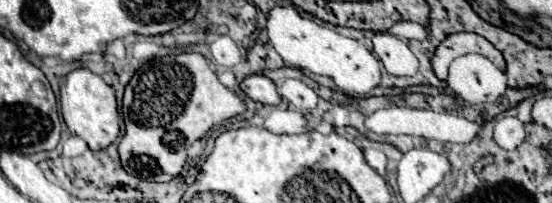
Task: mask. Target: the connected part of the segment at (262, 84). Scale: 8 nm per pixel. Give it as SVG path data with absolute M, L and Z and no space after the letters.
M250 75L242 81L242 91L262 105L278 105L282 97L276 91L276 85L266 75Z

